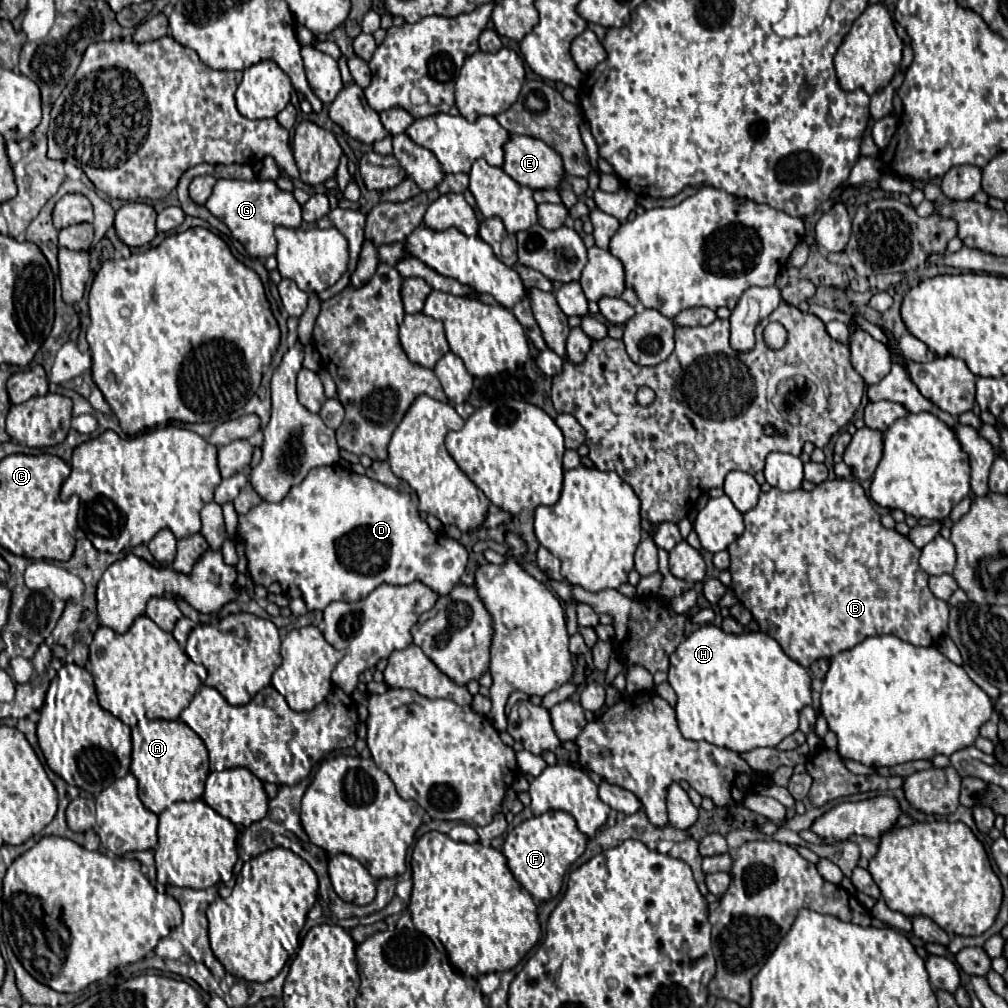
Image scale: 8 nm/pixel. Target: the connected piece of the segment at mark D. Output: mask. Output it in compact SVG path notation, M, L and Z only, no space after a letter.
M329 465L329 467L315 467L313 471L307 473L307 477L303 479L303 483L299 485L293 485L291 491L287 493L287 497L279 503L265 503L261 501L257 507L253 507L253 511L249 511L247 515L241 515L239 517L239 539L245 541L247 549L245 549L245 555L249 559L249 571L251 571L251 577L253 581L259 585L265 585L269 587L273 581L279 581L281 587L283 587L283 593L291 599L295 597L301 597L305 599L309 611L313 609L325 609L329 603L333 601L347 601L347 603L355 603L355 601L361 601L365 599L379 583L389 583L389 585L407 585L407 583L413 583L413 581L421 581L425 585L429 585L435 593L439 595L447 595L461 579L463 571L465 571L465 565L467 565L467 551L461 543L457 543L455 539L448 537L443 533L435 533L427 527L427 523L419 517L419 511L417 511L417 505L419 505L419 499L415 493L399 493L395 489L389 489L385 485L381 485L379 481L373 481L369 479L367 475L357 475L349 469L343 469L341 465Z

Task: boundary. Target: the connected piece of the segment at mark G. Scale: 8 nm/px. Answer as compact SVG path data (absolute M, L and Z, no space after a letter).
M217 179L211 197L205 207L219 217L231 231L233 239L237 239L245 251L255 259L267 259L275 255L275 227L297 229L301 227L301 205L295 201L293 193L281 191L275 181L243 181L243 179Z

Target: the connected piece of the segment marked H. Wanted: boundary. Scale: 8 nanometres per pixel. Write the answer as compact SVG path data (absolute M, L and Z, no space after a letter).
M703 625L679 643L671 655L669 685L677 693L677 721L685 739L707 741L731 751L751 751L757 747L775 747L781 739L795 733L799 713L811 705L811 677L805 667L791 661L779 643L765 633L731 635L715 625Z

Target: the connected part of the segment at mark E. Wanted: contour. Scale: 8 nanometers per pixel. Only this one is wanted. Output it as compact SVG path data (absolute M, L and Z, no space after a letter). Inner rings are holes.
M511 135L505 143L503 171L531 189L559 189L565 177L561 155L543 141L523 135Z

